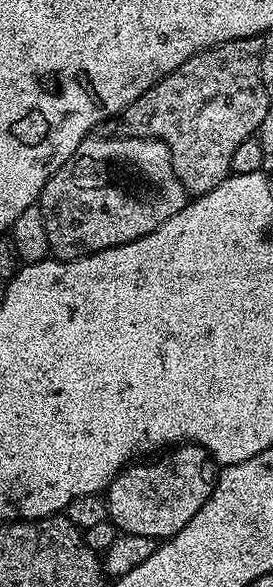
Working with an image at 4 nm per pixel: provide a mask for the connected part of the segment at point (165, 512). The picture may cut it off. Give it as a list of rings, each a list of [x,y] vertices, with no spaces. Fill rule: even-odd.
[[[182,444],[177,446],[177,456],[166,451],[153,459],[122,468],[109,483],[107,489],[109,519],[117,527],[118,533],[143,534],[154,538],[174,536],[179,530],[183,530],[183,526],[187,526],[187,522],[191,522],[191,518],[195,518],[195,514],[199,514],[203,502],[207,502],[207,498],[213,492],[218,469],[215,467],[213,457],[205,448],[197,444]]]

